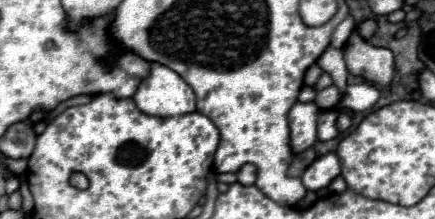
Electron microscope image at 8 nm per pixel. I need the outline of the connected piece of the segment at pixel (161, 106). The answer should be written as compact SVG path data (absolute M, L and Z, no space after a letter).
M162 64L150 66L150 76L142 80L132 98L136 106L150 116L184 116L196 110L192 88L174 70Z

